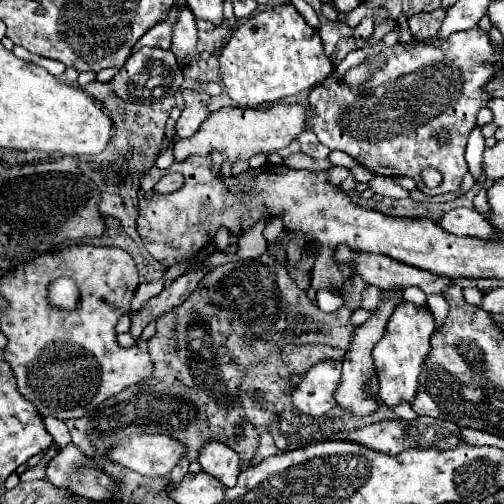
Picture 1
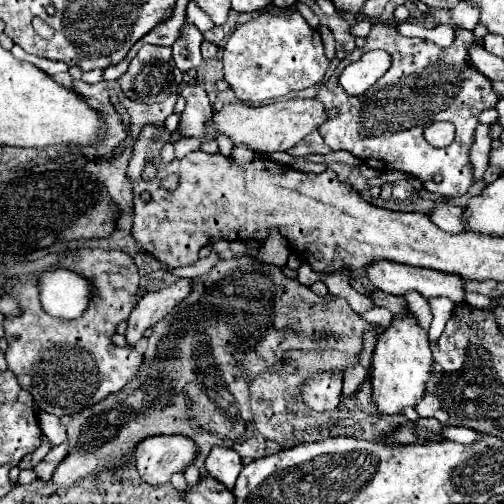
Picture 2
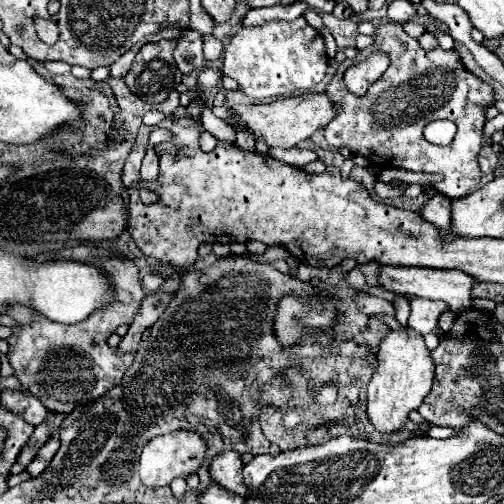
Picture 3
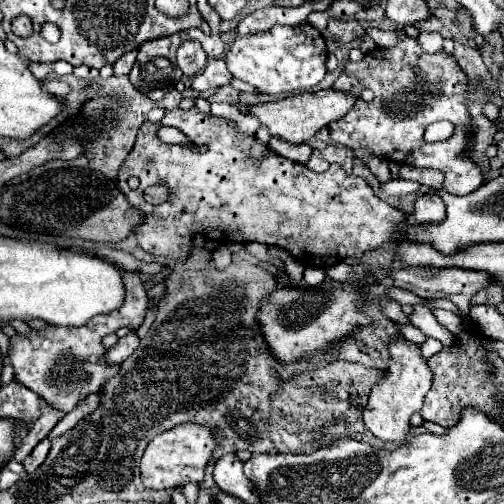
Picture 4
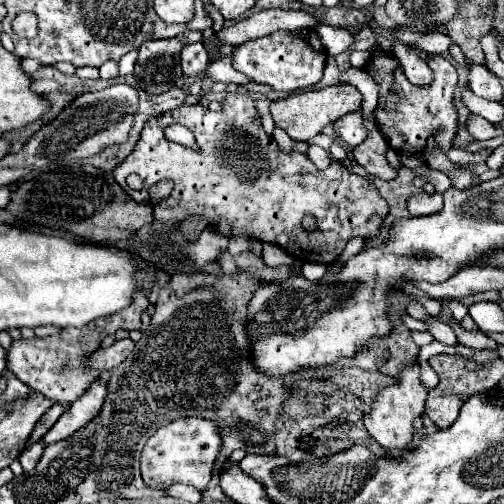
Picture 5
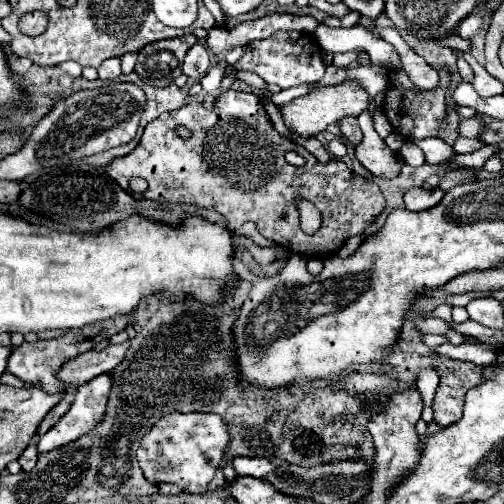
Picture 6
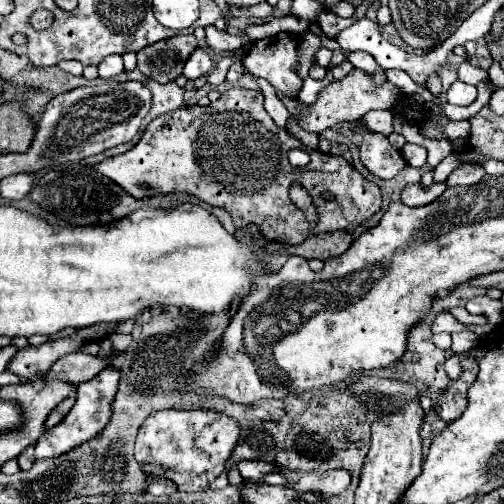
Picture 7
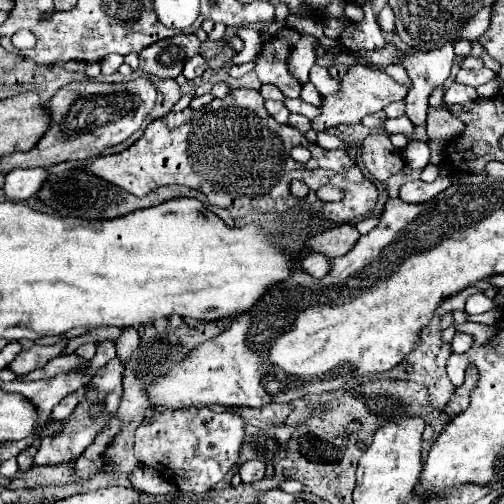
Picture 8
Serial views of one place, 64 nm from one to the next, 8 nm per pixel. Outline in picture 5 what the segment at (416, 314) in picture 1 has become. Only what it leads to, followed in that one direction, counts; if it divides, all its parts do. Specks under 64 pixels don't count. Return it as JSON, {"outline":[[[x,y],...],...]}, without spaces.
{"outline":[[[418,364],[402,368],[398,384],[380,390],[380,394],[372,406],[372,412],[368,416],[364,416],[364,426],[370,432],[370,436],[386,450],[384,456],[396,458],[396,456],[404,456],[404,452],[410,452],[410,442],[414,438],[412,422],[424,412],[426,396],[428,396],[428,390],[420,382]]]}

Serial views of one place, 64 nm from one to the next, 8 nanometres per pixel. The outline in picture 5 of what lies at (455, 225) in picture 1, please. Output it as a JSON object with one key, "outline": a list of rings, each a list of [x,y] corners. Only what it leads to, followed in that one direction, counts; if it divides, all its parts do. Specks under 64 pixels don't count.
{"outline":[[[418,192],[408,198],[410,216],[428,216],[428,214],[440,212],[440,208],[442,208],[442,194],[438,194],[438,192],[434,192],[434,194]]]}

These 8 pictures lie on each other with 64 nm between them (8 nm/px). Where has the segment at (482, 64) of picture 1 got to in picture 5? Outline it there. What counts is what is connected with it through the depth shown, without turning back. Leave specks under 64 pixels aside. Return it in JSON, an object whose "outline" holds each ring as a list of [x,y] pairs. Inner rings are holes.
{"outline":[[[386,54],[386,64],[376,66],[374,62],[376,58],[372,56],[370,62],[366,64],[366,70],[372,72],[374,80],[380,86],[380,102],[378,108],[374,112],[374,122],[380,128],[380,132],[384,134],[386,142],[390,142],[390,146],[396,152],[404,152],[404,154],[412,154],[422,158],[428,166],[446,172],[452,180],[454,188],[468,188],[480,182],[480,178],[468,170],[456,168],[448,158],[446,152],[452,148],[452,138],[456,134],[456,108],[452,106],[452,92],[456,88],[458,82],[458,74],[456,68],[446,60],[446,58],[426,58],[426,62],[430,64],[432,72],[434,72],[434,82],[430,86],[414,86],[406,80],[402,66],[398,64],[398,58],[392,54]],[[352,112],[334,122],[334,132],[350,148],[358,146],[366,138],[366,128],[362,126],[362,112]],[[434,136],[438,142],[438,150],[428,152],[426,150],[426,138]]]}

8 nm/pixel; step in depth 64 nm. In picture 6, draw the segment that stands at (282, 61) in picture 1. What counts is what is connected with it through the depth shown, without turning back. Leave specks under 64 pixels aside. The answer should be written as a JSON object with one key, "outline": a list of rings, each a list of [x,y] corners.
{"outline":[[[276,32],[266,40],[256,40],[246,46],[244,56],[234,64],[236,70],[250,70],[264,78],[268,84],[276,84],[282,90],[318,82],[324,76],[324,64],[320,46],[312,34],[296,34],[296,32]]]}

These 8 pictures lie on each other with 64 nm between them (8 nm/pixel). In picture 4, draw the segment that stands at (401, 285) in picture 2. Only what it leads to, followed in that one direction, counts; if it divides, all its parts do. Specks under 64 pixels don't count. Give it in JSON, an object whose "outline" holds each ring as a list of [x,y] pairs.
{"outline":[[[400,268],[400,270],[392,270],[390,278],[394,278],[396,288],[410,290],[426,300],[448,298],[450,302],[454,302],[462,310],[462,316],[466,316],[470,310],[470,298],[478,290],[482,290],[494,282],[494,278],[488,272],[476,272],[476,270],[466,270],[466,268],[444,268],[440,272],[432,270],[432,268],[428,268],[428,272],[426,272],[426,268]]]}

